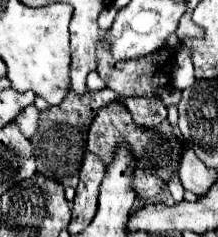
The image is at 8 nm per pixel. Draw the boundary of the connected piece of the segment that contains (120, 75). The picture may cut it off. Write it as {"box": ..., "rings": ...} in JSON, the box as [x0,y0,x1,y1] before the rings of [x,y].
{"box":[97,33,181,107],"rings":[[[103,33],[101,39],[97,41],[97,73],[105,81],[107,89],[117,91],[119,95],[125,95],[125,97],[153,97],[153,95],[157,95],[165,107],[171,107],[171,105],[177,105],[181,99],[181,89],[177,89],[171,83],[173,55],[175,55],[173,49],[161,47],[153,55],[119,61],[109,51],[109,35]]]}

